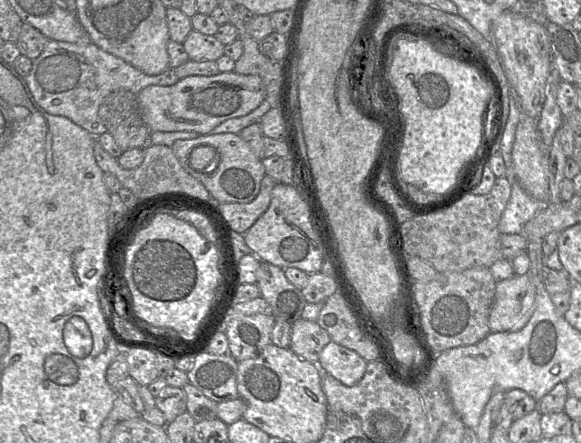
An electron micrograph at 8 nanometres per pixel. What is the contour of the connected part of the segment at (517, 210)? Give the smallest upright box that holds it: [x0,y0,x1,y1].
[499,178,549,234]

